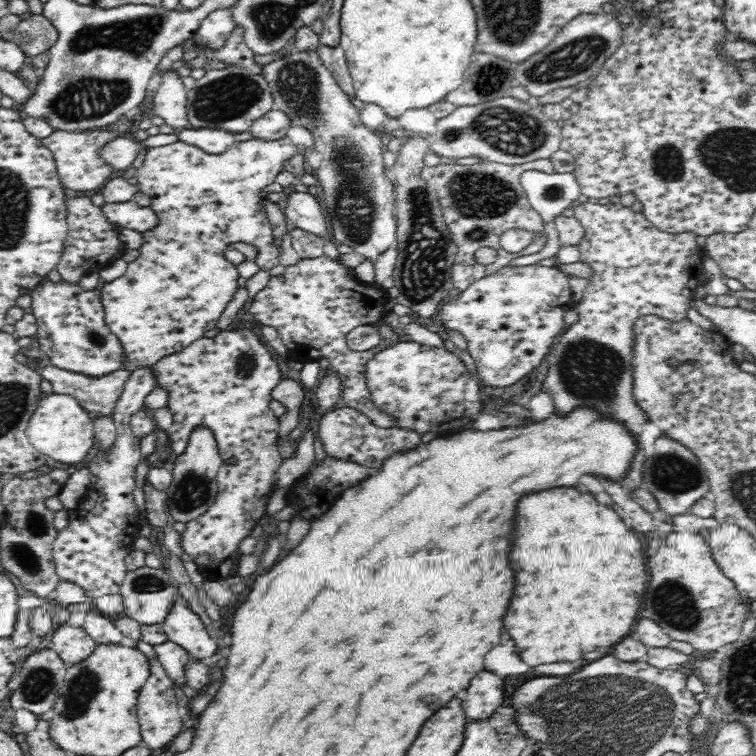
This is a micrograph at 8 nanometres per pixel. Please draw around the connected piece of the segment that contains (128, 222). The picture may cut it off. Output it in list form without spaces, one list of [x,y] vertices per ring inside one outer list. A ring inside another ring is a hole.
[[[133,199],[128,202],[105,202],[101,207],[107,220],[118,226],[138,231],[152,230],[158,222],[156,214],[148,206],[140,206]]]

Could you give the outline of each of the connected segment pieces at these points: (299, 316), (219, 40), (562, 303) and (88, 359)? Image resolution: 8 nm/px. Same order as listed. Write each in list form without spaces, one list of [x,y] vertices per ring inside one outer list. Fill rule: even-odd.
[[[324,255],[301,259],[295,266],[286,267],[281,276],[268,277],[266,287],[257,292],[247,307],[263,325],[270,324],[276,328],[292,357],[308,361],[322,357],[331,360],[331,368],[336,369],[342,379],[344,393],[341,406],[364,413],[376,426],[394,427],[395,418],[381,413],[371,401],[364,373],[366,361],[377,350],[400,342],[401,334],[399,330],[382,324],[383,317],[388,313],[384,309],[388,291],[376,288],[374,284],[356,281],[351,272],[340,260],[336,263]],[[363,324],[378,325],[383,342],[370,350],[356,352],[347,345],[347,335]]]
[[[228,8],[212,12],[208,18],[200,22],[196,36],[199,44],[212,52],[224,46],[232,30],[235,28],[231,11]]]
[[[539,263],[522,268],[506,266],[492,275],[476,279],[458,297],[441,306],[439,316],[446,329],[455,330],[466,337],[467,349],[474,359],[477,376],[484,388],[510,386],[544,360],[556,338],[566,330],[564,312],[573,308],[568,277],[558,268],[548,268]]]
[[[46,279],[39,282],[29,295],[38,326],[34,336],[39,344],[37,353],[47,363],[90,377],[123,368],[123,348],[105,323],[100,288],[84,290],[79,284],[68,284],[63,280],[54,283]]]

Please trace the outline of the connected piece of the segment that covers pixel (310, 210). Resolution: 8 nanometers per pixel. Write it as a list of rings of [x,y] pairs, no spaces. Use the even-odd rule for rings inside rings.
[[[292,191],[288,196],[285,216],[290,228],[302,228],[324,239],[328,234],[328,224],[324,209],[315,195],[307,192]]]

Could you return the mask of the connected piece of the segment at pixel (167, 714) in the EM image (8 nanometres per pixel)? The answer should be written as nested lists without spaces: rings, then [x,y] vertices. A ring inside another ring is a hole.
[[[150,658],[150,677],[146,684],[142,686],[139,697],[137,698],[137,718],[140,723],[141,743],[148,744],[148,748],[154,750],[162,750],[162,746],[166,746],[168,742],[172,742],[172,738],[182,730],[182,718],[178,714],[178,700],[172,689],[173,680],[169,678],[166,669],[161,665],[160,661]]]

